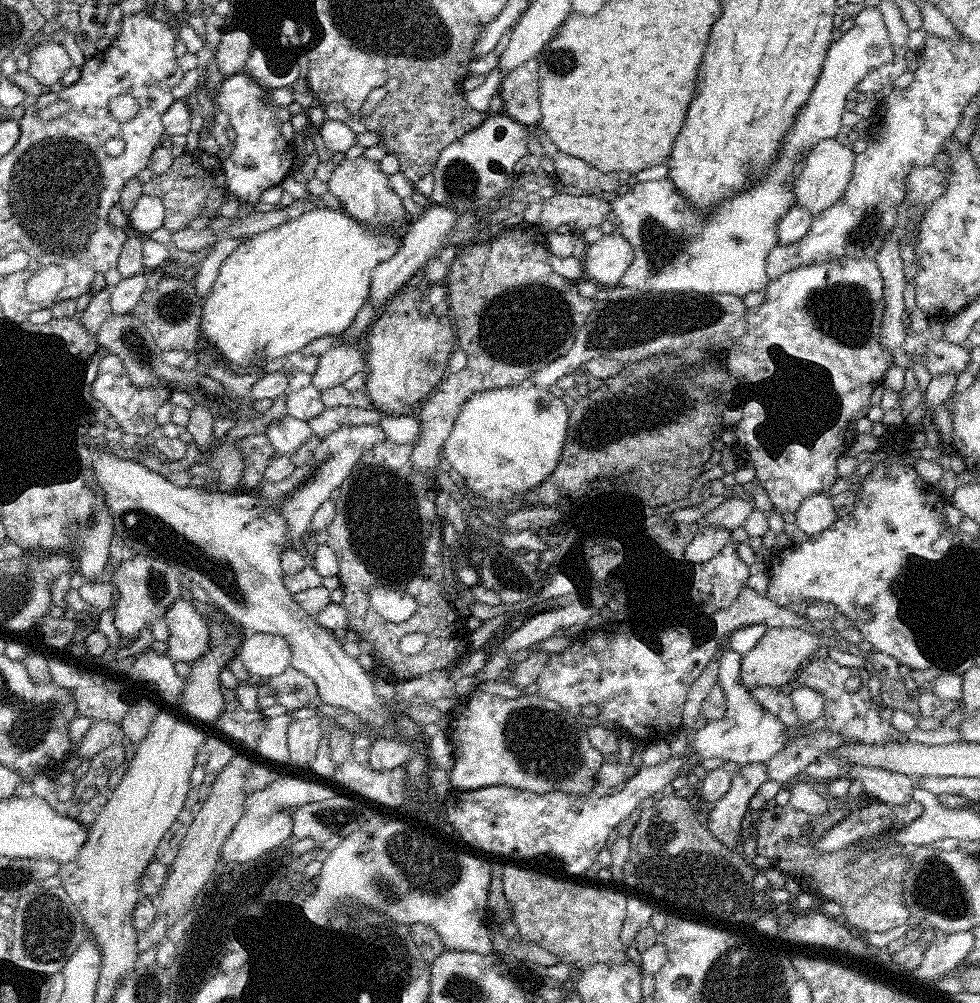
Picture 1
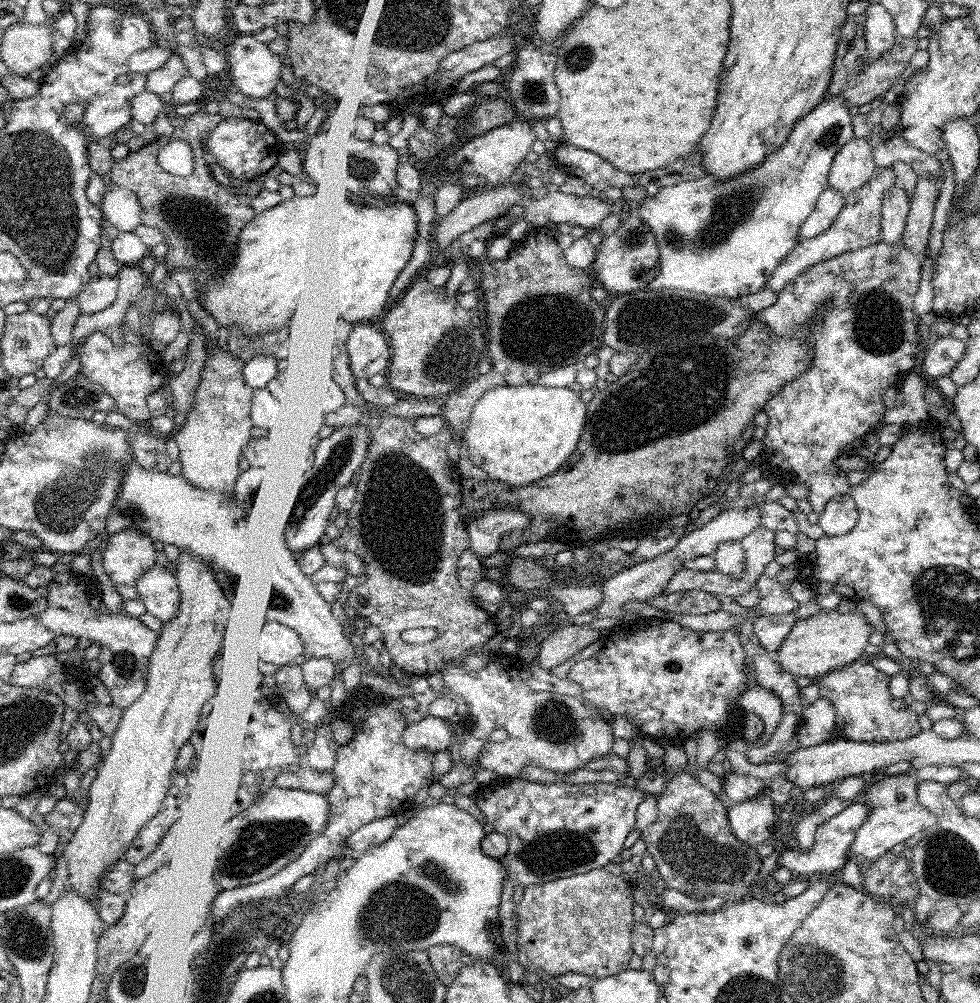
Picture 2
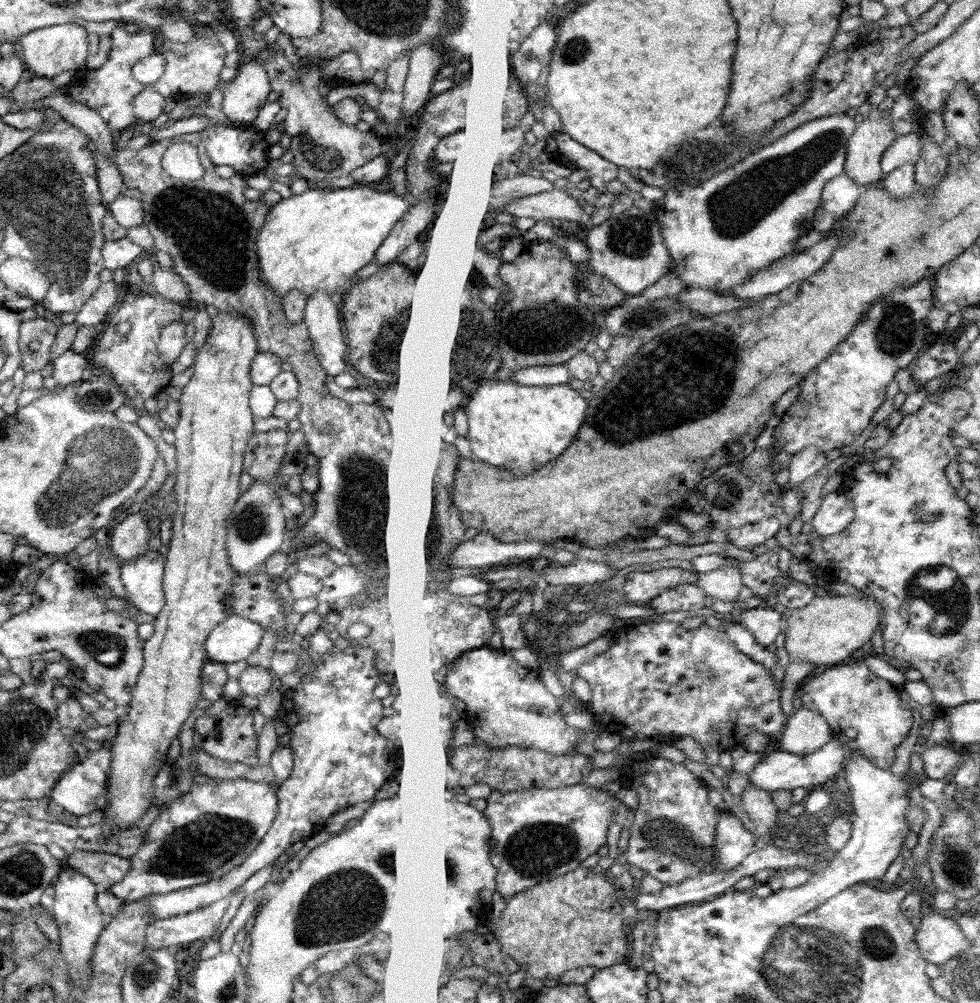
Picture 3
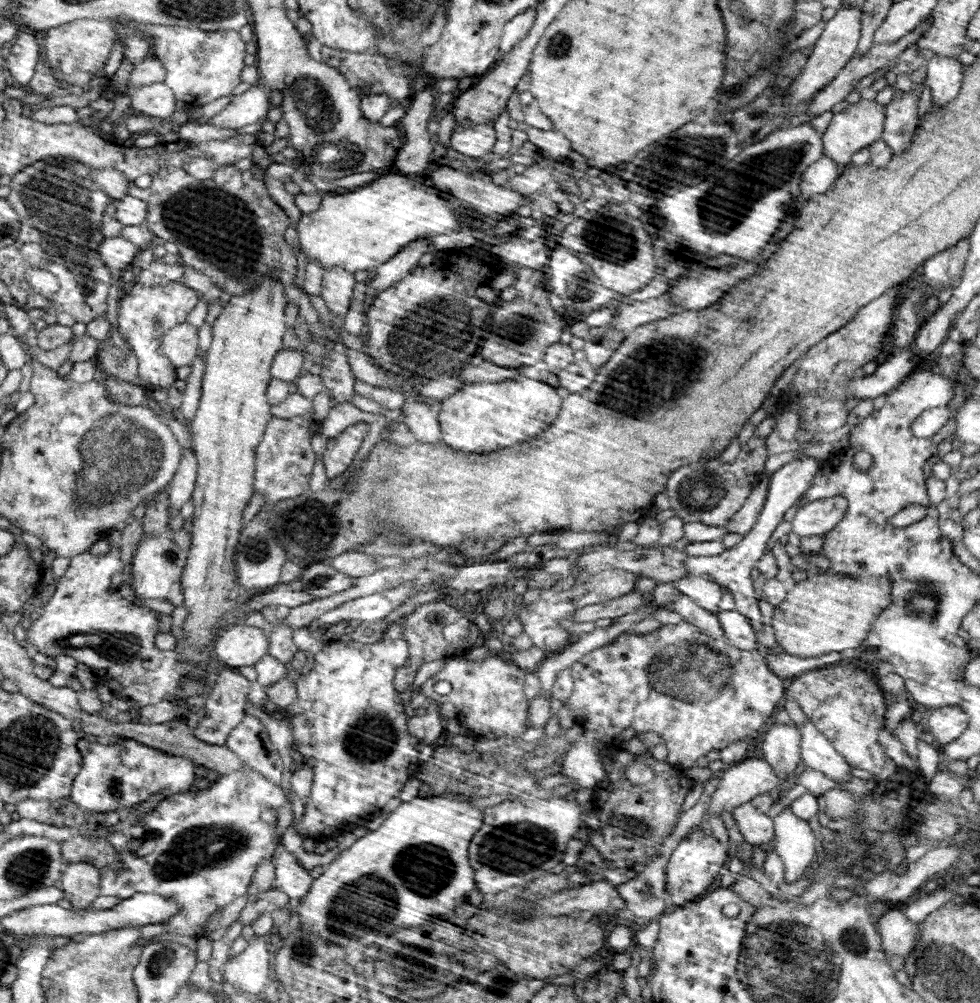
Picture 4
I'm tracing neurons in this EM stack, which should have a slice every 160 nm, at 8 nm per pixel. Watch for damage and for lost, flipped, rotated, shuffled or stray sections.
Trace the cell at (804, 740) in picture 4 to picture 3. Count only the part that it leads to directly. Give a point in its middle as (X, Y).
(708, 955)

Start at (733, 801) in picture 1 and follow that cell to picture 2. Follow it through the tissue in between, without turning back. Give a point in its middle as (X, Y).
(753, 823)

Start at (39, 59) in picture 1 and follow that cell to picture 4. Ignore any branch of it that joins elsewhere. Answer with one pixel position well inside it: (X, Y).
(75, 52)

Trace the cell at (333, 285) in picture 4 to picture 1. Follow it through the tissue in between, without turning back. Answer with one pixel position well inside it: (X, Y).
(343, 362)

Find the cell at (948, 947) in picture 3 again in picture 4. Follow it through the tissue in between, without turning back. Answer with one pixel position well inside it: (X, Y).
(899, 936)

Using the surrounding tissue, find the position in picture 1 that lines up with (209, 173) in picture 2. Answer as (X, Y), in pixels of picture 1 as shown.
(228, 180)

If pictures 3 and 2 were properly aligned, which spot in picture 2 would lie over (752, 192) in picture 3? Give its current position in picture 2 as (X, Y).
(749, 194)

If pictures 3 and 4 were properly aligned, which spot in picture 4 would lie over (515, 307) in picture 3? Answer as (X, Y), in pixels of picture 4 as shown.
(494, 305)

